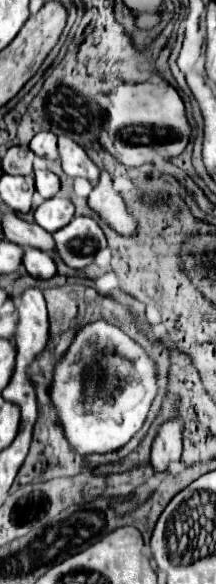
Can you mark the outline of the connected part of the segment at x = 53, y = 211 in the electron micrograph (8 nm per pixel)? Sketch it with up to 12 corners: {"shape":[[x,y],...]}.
{"shape":[[49,198],[35,210],[35,222],[57,232],[73,218],[67,198]]}

